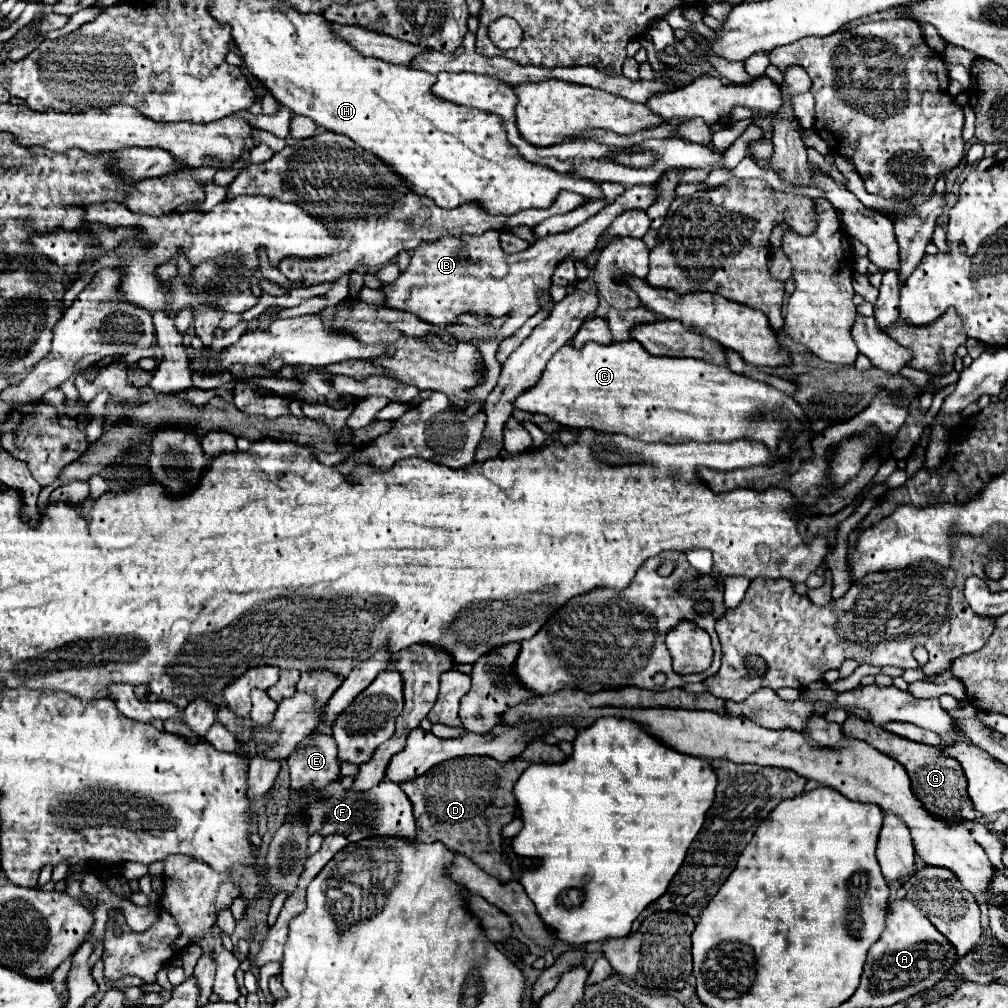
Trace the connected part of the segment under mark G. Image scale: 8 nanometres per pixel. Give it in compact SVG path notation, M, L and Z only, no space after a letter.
M849 716L849 720L843 724L843 734L871 744L879 752L883 752L889 758L903 764L903 768L907 770L907 774L911 778L913 794L917 796L917 800L921 800L921 804L925 806L925 810L929 810L929 814L933 814L945 822L975 822L977 820L973 802L969 800L969 794L967 794L967 784L965 784L965 774L961 772L961 764L957 764L957 760L949 760L939 748L911 742L911 740L891 734L883 728L867 724L855 716Z

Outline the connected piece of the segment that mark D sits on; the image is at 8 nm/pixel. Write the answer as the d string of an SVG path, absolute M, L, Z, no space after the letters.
M535 740L525 748L525 752L519 758L511 760L509 764L499 764L497 760L487 758L487 756L455 758L455 760L447 760L447 762L433 766L429 772L425 772L413 780L401 782L399 786L403 788L403 792L409 796L411 804L413 804L413 816L417 822L417 842L443 842L443 844L447 844L447 848L455 848L455 852L459 852L467 858L481 858L483 870L487 870L493 876L501 876L501 854L499 854L501 840L495 838L487 816L507 816L507 822L511 822L515 818L513 786L519 780L519 776L531 764L539 764L539 762L561 764L565 760L567 760L567 756L557 746L547 744L543 740Z

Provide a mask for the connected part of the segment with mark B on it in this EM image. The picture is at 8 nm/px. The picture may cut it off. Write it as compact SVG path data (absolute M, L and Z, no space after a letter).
M655 184L653 186L633 186L623 196L619 196L615 202L607 204L601 212L597 212L595 216L591 216L583 224L575 226L573 230L567 230L567 232L561 232L561 234L549 234L545 238L537 238L527 250L523 250L519 254L505 254L505 252L501 252L499 230L487 230L481 236L447 236L447 238L437 240L437 242L419 244L415 248L415 254L413 254L411 262L409 262L409 268L397 278L397 282L381 288L381 292L387 294L387 304L385 306L395 308L395 310L403 310L403 312L411 312L411 314L423 318L425 322L429 322L433 326L459 324L457 316L467 314L467 312L477 316L479 322L483 322L483 324L491 322L491 318L507 316L507 320L503 322L503 328L499 330L499 334L495 334L493 338L477 342L477 346L479 346L479 350L481 350L481 354L485 358L487 373L485 382L475 388L471 388L471 390L467 390L467 393L475 399L485 402L487 396L497 385L501 373L502 366L495 358L499 342L503 338L507 338L507 336L513 336L513 332L517 332L533 314L537 314L537 310L539 310L537 292L539 290L549 290L553 268L557 268L557 264L561 264L561 260L569 260L569 256L573 256L575 260L585 260L595 250L595 246L599 242L599 236L605 234L605 230L613 224L613 220L619 214L623 214L627 210L647 210L657 198L659 198L659 192L657 192Z

